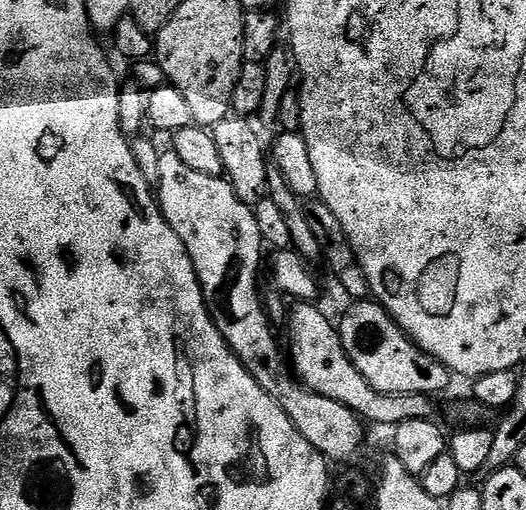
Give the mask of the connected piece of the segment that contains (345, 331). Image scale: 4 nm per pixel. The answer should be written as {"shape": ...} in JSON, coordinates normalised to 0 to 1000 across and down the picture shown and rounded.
{"shape":[[[698,584],[663,598],[667,604],[641,629],[643,661],[654,678],[654,694],[684,725],[707,757],[707,765],[730,773],[798,773],[823,778],[840,769],[859,747],[859,733],[827,698],[797,682],[732,604],[709,586]]]}

